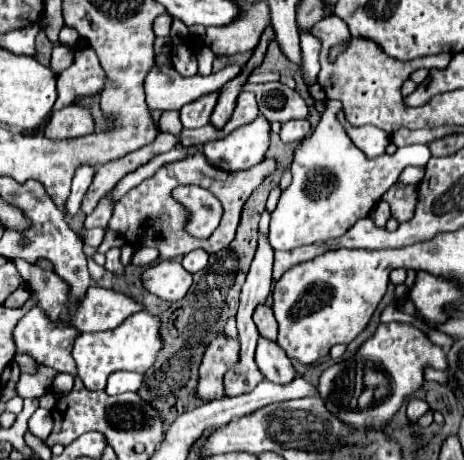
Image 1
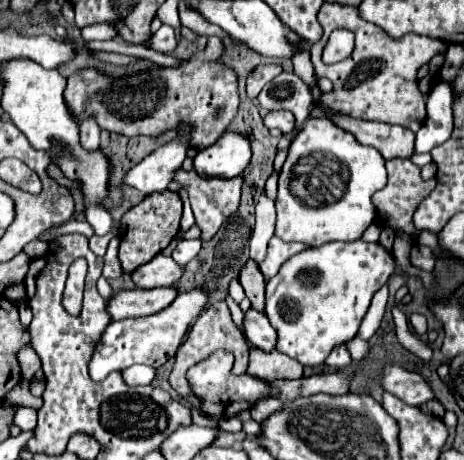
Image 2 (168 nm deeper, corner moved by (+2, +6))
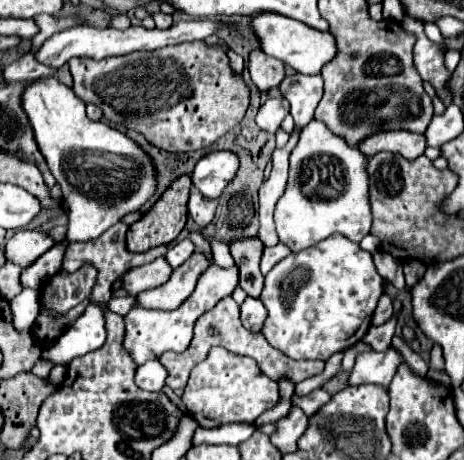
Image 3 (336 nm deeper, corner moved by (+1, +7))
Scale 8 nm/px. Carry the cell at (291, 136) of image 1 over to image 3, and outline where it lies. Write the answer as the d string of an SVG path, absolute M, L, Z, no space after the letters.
M269 98L261 104L255 122L261 130L275 132L287 114L289 114L289 102L285 98Z

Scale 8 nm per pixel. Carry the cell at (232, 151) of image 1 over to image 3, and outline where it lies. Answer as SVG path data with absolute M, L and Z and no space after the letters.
M221 150L203 156L195 170L193 170L193 186L203 194L207 200L217 200L229 180L235 176L239 168L239 158L233 152Z

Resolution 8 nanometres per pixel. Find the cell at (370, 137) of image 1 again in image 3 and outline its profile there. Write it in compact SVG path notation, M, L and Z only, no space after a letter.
M257 14L251 22L255 34L261 40L261 48L265 54L283 60L293 70L301 74L319 74L321 68L337 56L337 42L331 32L321 32L305 26L303 22L279 16L279 14Z

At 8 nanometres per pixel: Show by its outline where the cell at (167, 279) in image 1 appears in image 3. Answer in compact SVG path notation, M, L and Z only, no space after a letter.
M157 258L149 264L143 264L143 266L137 266L129 272L125 272L121 282L123 282L123 288L127 290L127 294L137 296L139 292L165 284L169 280L171 272L173 272L171 266L163 258Z

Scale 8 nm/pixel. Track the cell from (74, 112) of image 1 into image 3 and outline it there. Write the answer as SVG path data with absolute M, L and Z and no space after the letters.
M203 40L165 46L153 52L131 52L103 60L73 58L69 60L69 68L75 82L73 92L83 102L101 106L109 122L123 124L131 130L141 132L149 142L167 152L193 152L199 148L209 148L245 116L245 110L249 106L249 88L241 78L233 74L225 48L219 44L209 46Z

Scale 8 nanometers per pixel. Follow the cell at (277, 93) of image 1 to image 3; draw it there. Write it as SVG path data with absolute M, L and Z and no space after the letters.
M319 74L285 76L285 80L279 84L279 92L291 104L291 116L295 118L295 126L303 128L313 120L313 112L323 96L323 78Z

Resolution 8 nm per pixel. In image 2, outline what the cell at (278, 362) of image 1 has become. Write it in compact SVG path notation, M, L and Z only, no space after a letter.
M250 309L244 315L244 331L246 331L246 337L250 339L250 343L256 345L258 349L262 349L264 353L270 353L276 349L276 331L270 325L266 315Z

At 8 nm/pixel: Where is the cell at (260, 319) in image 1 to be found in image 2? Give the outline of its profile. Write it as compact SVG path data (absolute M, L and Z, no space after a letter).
M248 261L240 271L240 285L252 303L252 309L264 313L264 275L254 261Z

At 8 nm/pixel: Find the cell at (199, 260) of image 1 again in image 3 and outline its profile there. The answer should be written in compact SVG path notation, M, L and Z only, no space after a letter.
M185 238L185 240L175 242L175 244L169 246L169 252L165 254L165 260L169 262L171 268L177 268L193 254L193 250L195 250L195 244L189 238Z

